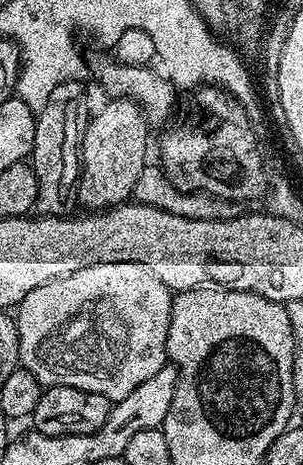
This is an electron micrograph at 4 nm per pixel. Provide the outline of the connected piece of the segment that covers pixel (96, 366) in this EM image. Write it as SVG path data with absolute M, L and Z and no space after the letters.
M131 262L92 264L88 268L80 268L80 272L72 272L68 276L48 280L48 284L40 284L40 288L32 288L32 292L28 292L24 296L24 300L16 307L16 321L20 336L18 361L21 369L32 372L32 376L36 376L36 380L42 383L43 387L84 388L88 392L96 392L100 396L110 399L111 403L119 402L124 396L128 396L128 392L136 392L136 388L140 388L140 384L144 384L144 380L156 376L156 372L160 372L160 368L167 365L168 324L172 316L173 303L172 291L166 287L164 280L160 280L160 276L156 276L156 272L152 272L152 268L144 268L144 264L132 264Z

